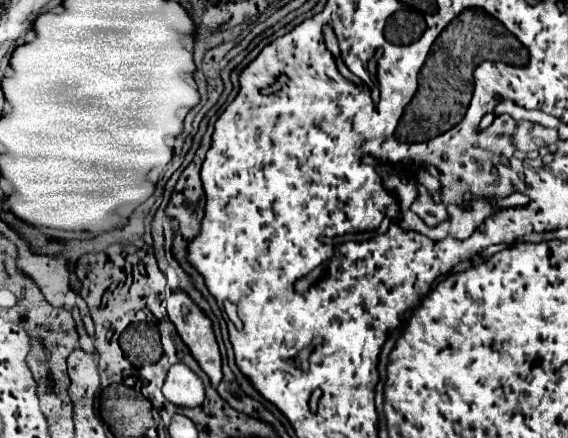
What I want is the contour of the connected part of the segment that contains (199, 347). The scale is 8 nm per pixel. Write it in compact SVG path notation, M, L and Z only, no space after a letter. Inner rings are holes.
M174 292L168 298L168 318L176 326L178 336L188 346L200 368L208 374L210 384L216 388L222 380L222 370L210 320L184 292Z

